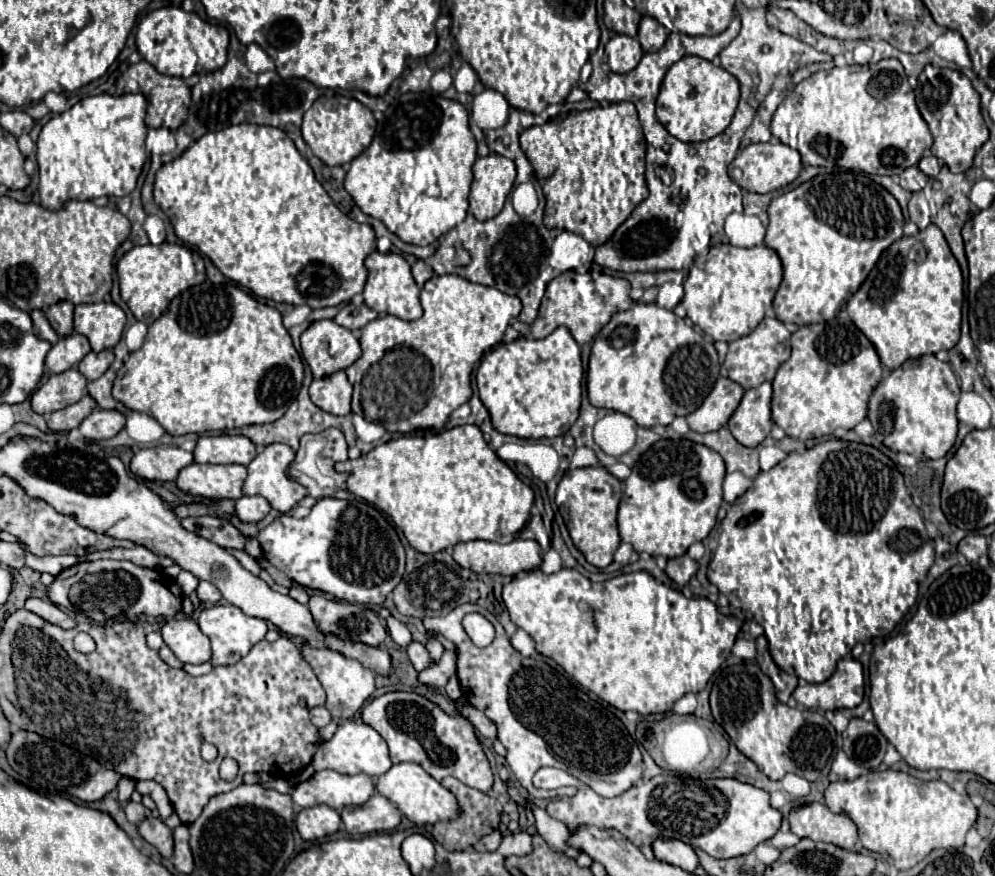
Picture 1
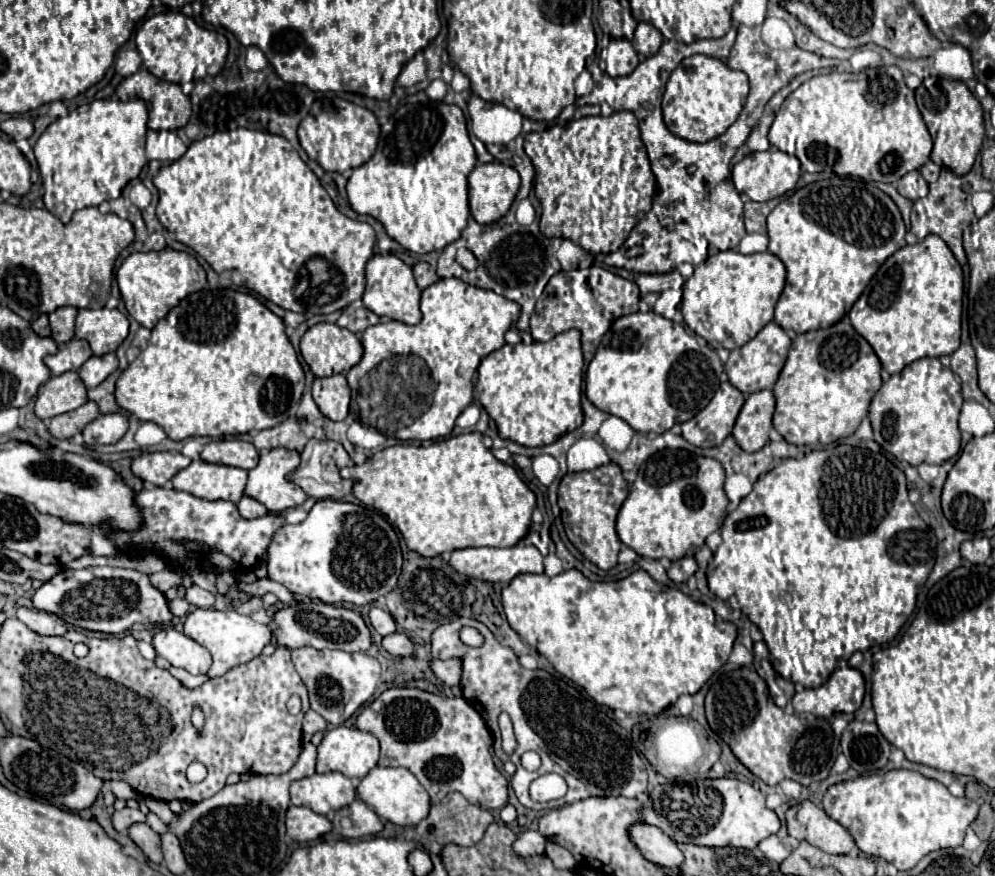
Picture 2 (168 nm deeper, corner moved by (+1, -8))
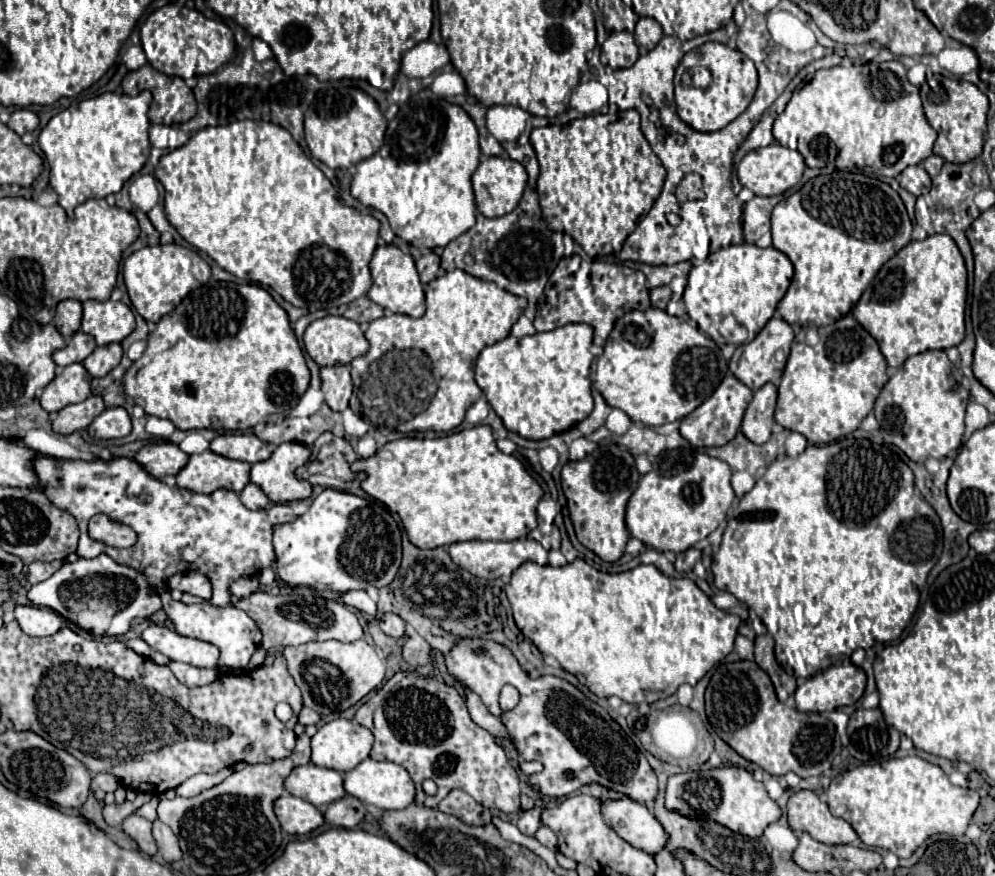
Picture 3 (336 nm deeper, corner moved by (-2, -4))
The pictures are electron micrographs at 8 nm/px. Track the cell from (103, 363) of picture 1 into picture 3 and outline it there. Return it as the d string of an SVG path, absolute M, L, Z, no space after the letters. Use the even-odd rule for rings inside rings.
M110 343L110 345L104 345L104 347L96 347L84 359L84 367L88 369L88 373L92 377L104 377L120 363L122 355L124 355L124 351L122 351L120 343Z

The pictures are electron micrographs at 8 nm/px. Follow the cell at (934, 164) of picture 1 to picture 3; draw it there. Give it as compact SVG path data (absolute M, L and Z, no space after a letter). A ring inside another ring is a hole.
M930 155L922 165L924 165L924 169L926 169L926 173L928 173L930 177L936 177L938 171L942 169L942 165L944 165L944 159L938 157L938 155Z

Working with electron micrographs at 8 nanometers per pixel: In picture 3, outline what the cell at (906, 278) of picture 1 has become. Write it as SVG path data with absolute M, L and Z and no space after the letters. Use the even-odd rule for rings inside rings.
M946 233L930 235L924 241L910 241L878 271L874 281L862 293L852 309L856 321L878 341L882 355L890 367L902 367L912 355L930 349L948 349L958 345L965 337L966 267L964 259Z

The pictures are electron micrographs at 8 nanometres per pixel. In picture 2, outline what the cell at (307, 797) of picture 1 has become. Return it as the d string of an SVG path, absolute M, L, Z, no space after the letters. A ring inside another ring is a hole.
M315 773L307 779L297 779L289 791L293 805L309 807L321 815L331 815L357 797L353 781L341 773Z

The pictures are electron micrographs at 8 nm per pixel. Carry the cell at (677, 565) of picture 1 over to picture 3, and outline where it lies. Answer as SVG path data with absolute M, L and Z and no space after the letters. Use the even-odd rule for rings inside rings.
M688 549L688 551L684 551L684 553L680 553L678 557L676 557L676 571L678 573L690 573L692 571L692 567L696 565L696 561L700 561L700 551L698 549Z

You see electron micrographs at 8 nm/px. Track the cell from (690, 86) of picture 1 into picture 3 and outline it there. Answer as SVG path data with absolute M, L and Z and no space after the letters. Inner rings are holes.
M704 43L684 55L674 77L674 99L678 117L696 131L720 131L750 105L758 85L754 63L736 49L722 43Z

